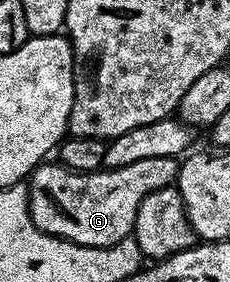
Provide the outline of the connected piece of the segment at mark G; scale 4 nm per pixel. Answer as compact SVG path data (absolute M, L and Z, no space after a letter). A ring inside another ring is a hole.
M149 157L146 161L134 161L134 165L110 167L94 173L78 173L60 166L59 162L45 161L27 180L28 211L32 214L34 225L38 225L42 233L69 239L87 247L109 247L132 235L132 226L138 217L138 205L142 205L142 197L154 193L154 189L173 186L179 174L180 163L170 157Z

